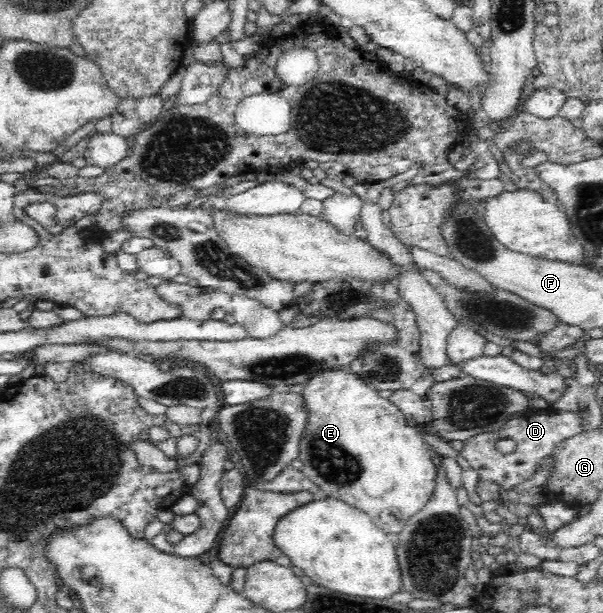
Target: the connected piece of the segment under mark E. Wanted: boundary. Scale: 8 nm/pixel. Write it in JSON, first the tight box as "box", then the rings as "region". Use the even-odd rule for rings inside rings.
{"box":[300,369,439,537],"region":[[[344,369],[335,372],[326,372],[317,375],[305,387],[305,399],[310,407],[311,423],[307,426],[306,435],[300,444],[300,461],[304,463],[301,471],[312,481],[316,483],[320,496],[336,499],[337,501],[346,503],[356,510],[368,515],[376,524],[376,526],[386,534],[394,537],[403,531],[407,521],[417,515],[433,499],[435,489],[437,489],[439,467],[437,458],[425,446],[423,440],[419,438],[414,423],[411,423],[402,411],[395,407],[387,398],[382,398],[372,386],[359,380],[357,376],[344,371]]]}

